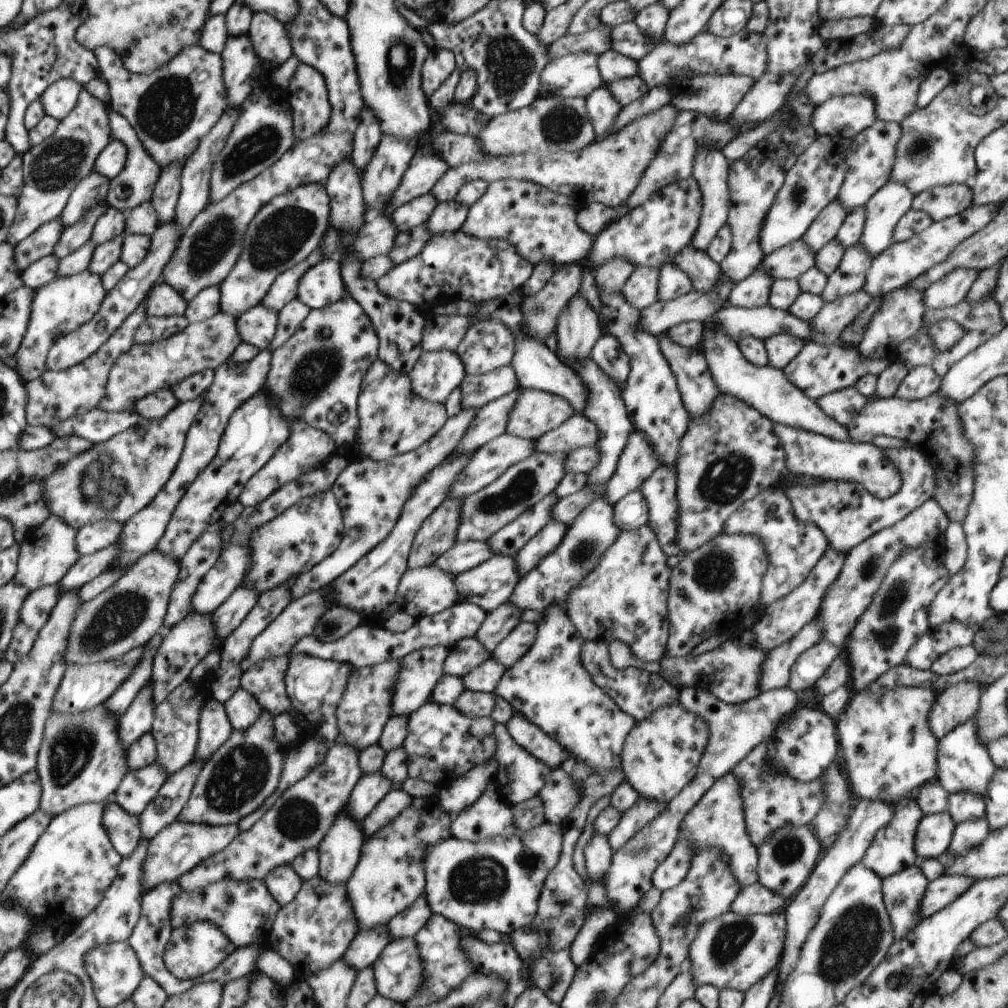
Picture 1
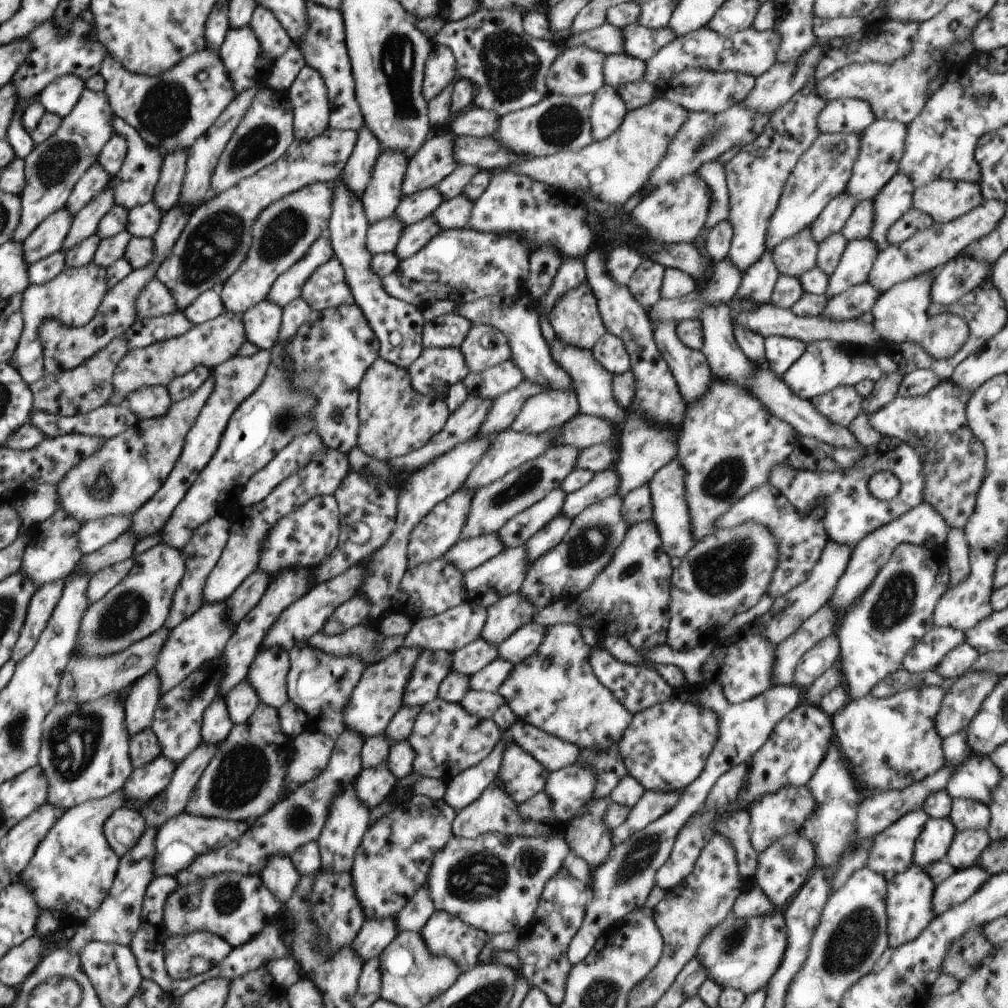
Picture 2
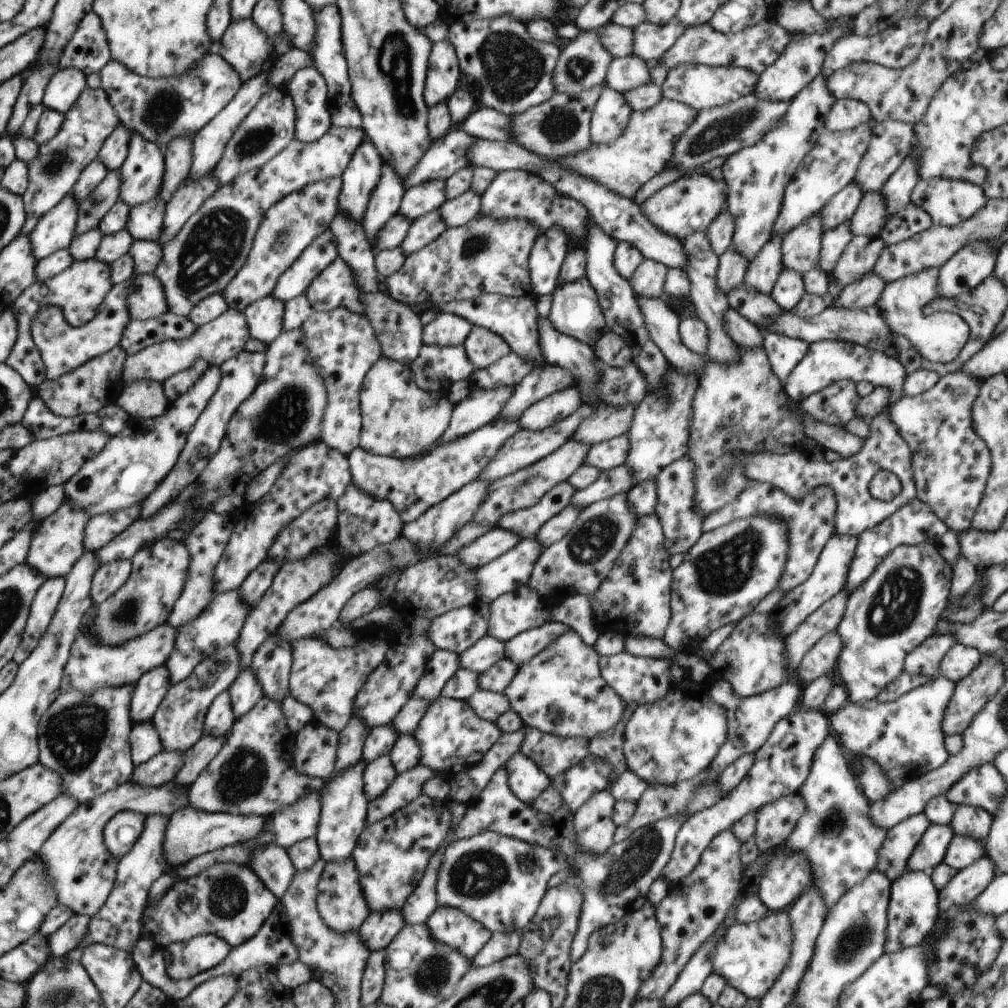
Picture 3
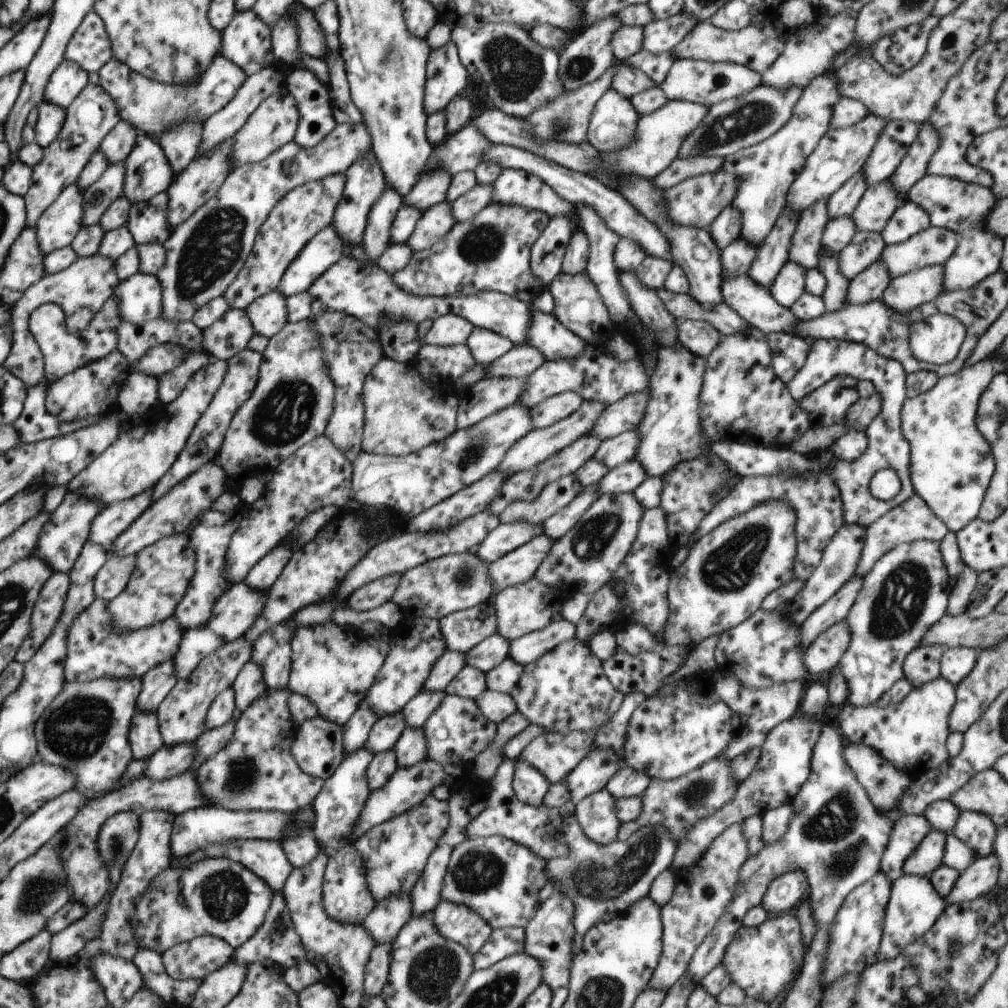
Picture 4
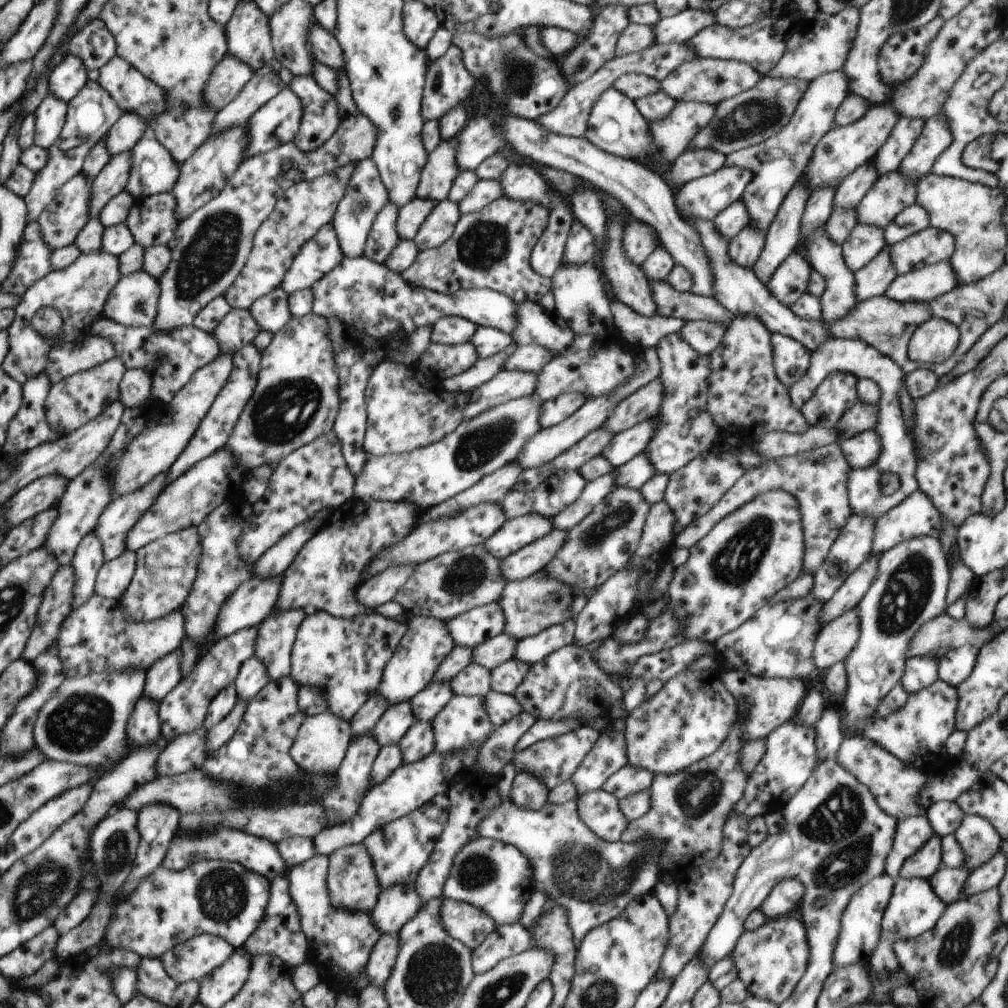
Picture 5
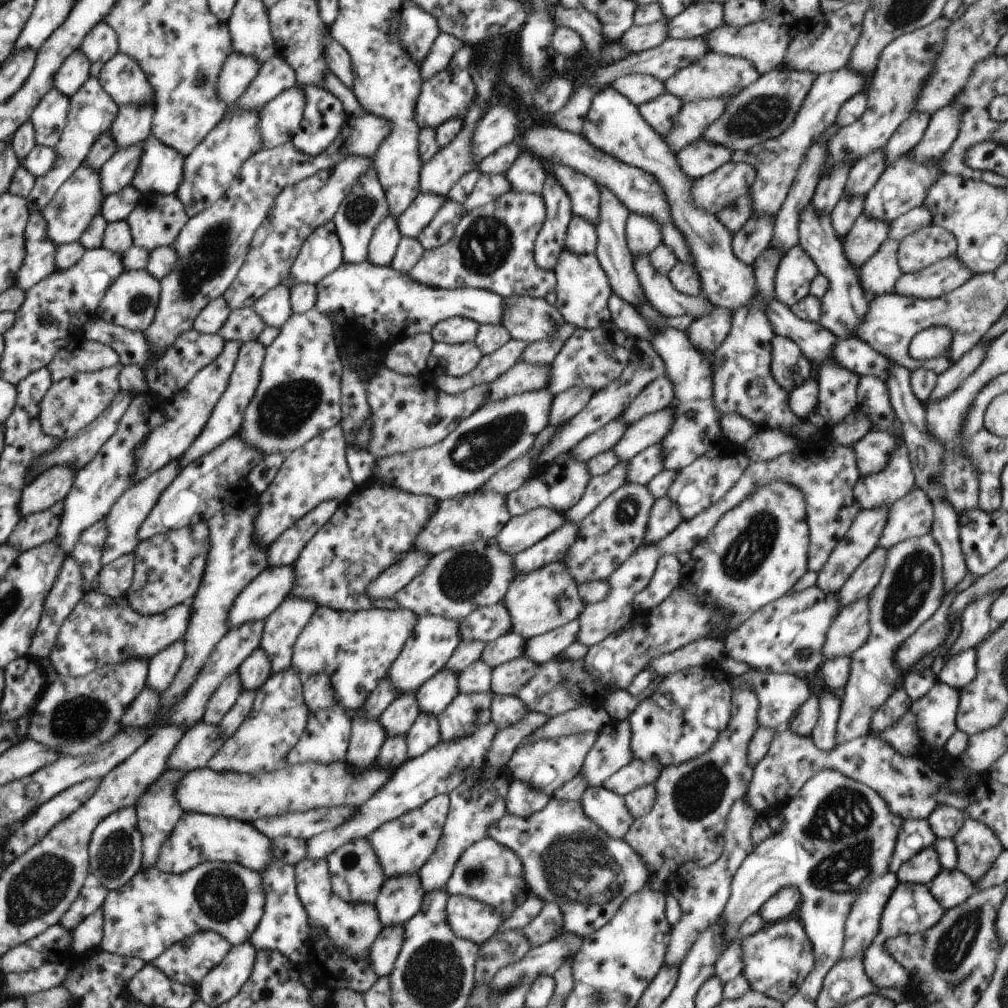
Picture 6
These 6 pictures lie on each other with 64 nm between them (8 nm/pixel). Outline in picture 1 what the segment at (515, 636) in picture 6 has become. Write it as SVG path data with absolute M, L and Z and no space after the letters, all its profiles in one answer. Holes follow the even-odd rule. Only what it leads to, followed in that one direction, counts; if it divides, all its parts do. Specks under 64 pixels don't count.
M464 638L454 646L448 646L448 656L444 660L444 675L466 676L470 670L491 658L488 650L475 638Z

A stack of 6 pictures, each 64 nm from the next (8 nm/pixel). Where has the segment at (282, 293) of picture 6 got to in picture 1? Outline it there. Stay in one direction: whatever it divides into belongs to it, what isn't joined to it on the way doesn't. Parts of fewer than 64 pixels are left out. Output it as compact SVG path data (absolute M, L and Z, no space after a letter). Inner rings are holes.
M262 303L237 318L240 338L261 351L268 349L278 328L278 312L268 310Z

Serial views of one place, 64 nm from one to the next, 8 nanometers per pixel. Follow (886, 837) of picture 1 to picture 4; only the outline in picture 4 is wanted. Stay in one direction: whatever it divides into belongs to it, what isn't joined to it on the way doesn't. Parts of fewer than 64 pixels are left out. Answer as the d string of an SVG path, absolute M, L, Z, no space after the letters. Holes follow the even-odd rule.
M936 678L920 688L913 688L900 704L880 708L879 706L850 706L844 702L842 712L837 715L836 726L845 742L856 742L870 746L886 758L896 770L907 772L913 776L921 775L930 769L944 766L949 759L946 740L951 730L948 718L956 704L955 686ZM904 815L894 823L890 842L882 855L880 871L895 881L903 875L906 859L920 846L920 842L932 830L924 815Z

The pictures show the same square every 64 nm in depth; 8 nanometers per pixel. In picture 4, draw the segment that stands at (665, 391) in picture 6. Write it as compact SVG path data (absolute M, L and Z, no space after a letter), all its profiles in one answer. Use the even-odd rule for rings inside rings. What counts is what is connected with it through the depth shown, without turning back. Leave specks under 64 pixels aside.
M642 390L607 405L600 418L594 422L594 428L589 432L590 436L596 436L603 441L635 429L644 418L648 400L650 394Z

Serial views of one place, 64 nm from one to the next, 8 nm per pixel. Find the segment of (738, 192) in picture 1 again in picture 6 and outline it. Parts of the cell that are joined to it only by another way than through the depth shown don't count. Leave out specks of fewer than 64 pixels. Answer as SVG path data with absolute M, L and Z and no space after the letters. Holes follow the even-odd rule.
M849 65L840 70L819 74L812 84L812 90L806 95L794 124L788 130L784 130L779 137L766 140L762 144L758 143L748 150L734 151L732 162L746 162L756 170L756 180L749 192L755 214L774 216L782 208L808 148L828 126L835 124L838 111L844 102L858 93L864 93L868 87L868 80L864 78L864 74L852 70Z

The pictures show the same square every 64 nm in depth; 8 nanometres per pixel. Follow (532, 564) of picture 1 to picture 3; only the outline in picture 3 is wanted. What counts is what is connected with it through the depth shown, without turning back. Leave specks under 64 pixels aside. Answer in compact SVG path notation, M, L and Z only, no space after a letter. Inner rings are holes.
M569 504L562 512L559 512L556 516L552 516L535 534L538 544L542 548L547 549L551 544L562 540L570 532L570 528L574 526L574 522L580 516L580 512L582 512L580 508Z

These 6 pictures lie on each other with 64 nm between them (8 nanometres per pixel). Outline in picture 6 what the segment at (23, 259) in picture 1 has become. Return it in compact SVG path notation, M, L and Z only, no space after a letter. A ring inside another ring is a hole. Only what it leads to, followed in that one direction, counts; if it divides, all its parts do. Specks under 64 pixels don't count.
M86 163L59 189L58 195L41 210L46 220L48 238L58 245L79 240L90 221L100 212L104 196L102 196L101 168L90 168Z

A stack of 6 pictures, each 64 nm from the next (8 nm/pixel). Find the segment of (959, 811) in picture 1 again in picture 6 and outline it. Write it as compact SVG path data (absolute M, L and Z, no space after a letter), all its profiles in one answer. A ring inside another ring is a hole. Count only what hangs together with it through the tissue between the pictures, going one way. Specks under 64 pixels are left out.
M970 817L962 823L953 841L958 854L956 870L966 874L974 886L982 876L988 874L1004 849L993 830Z

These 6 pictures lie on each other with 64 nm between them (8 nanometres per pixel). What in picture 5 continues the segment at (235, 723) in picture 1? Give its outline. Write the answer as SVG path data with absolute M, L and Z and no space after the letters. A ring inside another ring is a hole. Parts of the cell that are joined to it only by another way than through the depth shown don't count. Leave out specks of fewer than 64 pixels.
M252 655L252 658L248 658L240 666L234 683L238 698L251 701L269 680L268 670L262 660L258 656Z

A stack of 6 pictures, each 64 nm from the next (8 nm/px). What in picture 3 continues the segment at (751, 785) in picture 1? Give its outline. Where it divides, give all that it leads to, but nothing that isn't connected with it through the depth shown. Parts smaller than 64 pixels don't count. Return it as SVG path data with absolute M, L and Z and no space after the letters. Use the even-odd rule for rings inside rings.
M800 793L782 796L780 800L767 804L755 812L756 846L759 856L784 843L792 834L800 816L804 816L806 804Z

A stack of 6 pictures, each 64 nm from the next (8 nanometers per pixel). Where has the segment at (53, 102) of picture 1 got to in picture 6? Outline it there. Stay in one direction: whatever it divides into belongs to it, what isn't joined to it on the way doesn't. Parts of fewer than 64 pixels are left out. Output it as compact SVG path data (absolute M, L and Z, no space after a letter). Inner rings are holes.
M76 49L70 57L63 62L62 68L56 73L55 86L60 92L71 97L76 94L84 82L90 77L90 58Z

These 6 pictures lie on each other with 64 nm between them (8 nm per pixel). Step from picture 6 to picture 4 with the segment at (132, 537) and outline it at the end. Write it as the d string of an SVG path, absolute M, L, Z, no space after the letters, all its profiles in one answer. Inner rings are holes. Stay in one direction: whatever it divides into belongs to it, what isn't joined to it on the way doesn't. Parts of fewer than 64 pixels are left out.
M152 488L138 496L126 498L116 504L108 504L92 521L91 534L87 538L109 551L120 536L152 504Z

